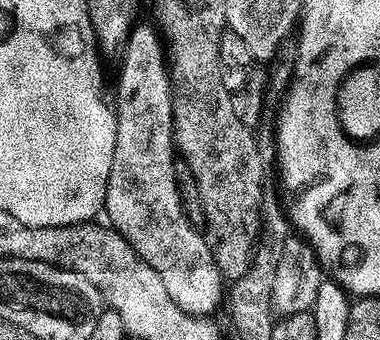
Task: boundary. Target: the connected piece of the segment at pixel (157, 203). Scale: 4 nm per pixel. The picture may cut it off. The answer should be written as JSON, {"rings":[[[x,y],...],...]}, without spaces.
{"rings":[[[137,24],[133,26],[128,43],[124,45],[122,51],[122,59],[120,64],[120,79],[116,82],[116,102],[114,101],[114,113],[116,116],[116,143],[114,144],[114,156],[110,164],[110,176],[106,184],[106,196],[104,197],[103,213],[108,214],[107,221],[112,229],[117,230],[124,239],[130,244],[130,248],[134,248],[136,255],[140,257],[146,264],[150,264],[150,268],[154,268],[154,272],[158,272],[162,284],[166,288],[166,292],[170,292],[170,300],[174,300],[174,304],[178,304],[178,308],[182,308],[182,312],[193,314],[195,318],[207,319],[212,316],[216,309],[221,309],[222,303],[226,298],[226,280],[220,274],[218,264],[214,264],[214,256],[208,247],[208,239],[199,229],[196,230],[188,223],[188,218],[184,215],[184,206],[180,203],[180,190],[176,187],[176,166],[172,163],[174,159],[174,143],[172,141],[172,82],[168,79],[168,67],[166,65],[166,50],[162,45],[162,39],[155,25],[143,26]]]}

